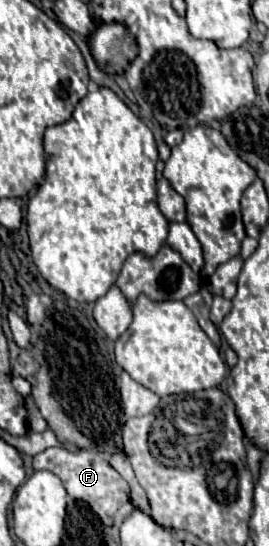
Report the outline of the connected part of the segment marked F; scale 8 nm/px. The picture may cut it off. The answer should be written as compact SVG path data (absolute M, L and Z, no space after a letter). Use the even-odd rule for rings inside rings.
M53 446L47 448L33 458L33 468L35 470L49 470L57 474L63 484L67 494L73 500L83 500L91 506L91 510L101 518L105 526L113 526L113 518L119 510L121 504L129 502L129 484L119 476L119 472L99 454L93 454L89 450L67 450L63 446Z

